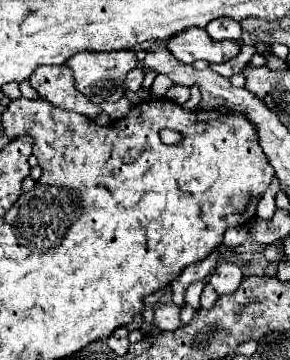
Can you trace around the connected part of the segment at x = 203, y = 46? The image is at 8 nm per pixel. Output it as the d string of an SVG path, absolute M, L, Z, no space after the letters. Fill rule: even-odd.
M186 28L166 42L166 48L184 64L196 60L226 62L240 52L242 40L212 40L204 28Z

